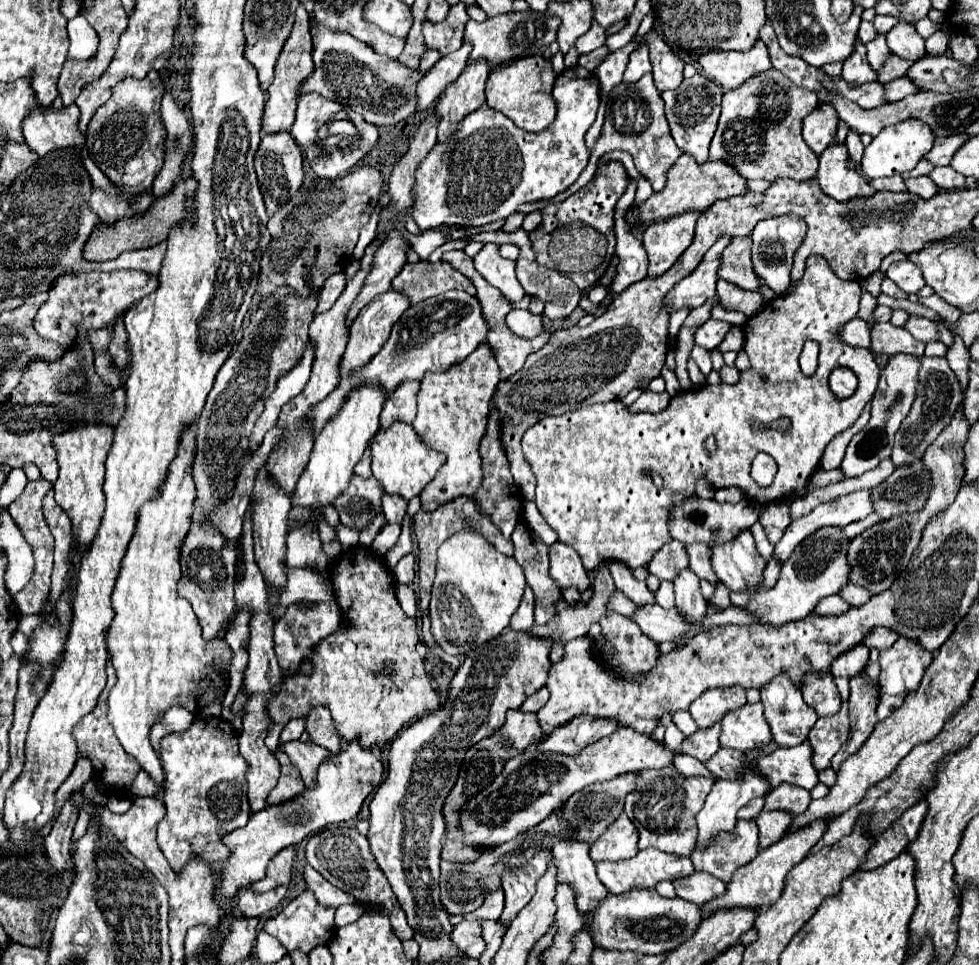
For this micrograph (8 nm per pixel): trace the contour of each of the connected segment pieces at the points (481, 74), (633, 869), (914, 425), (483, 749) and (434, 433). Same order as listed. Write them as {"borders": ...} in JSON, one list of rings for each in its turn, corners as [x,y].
{"borders":[[[[481,57],[479,61],[467,65],[461,77],[457,77],[457,81],[453,81],[443,91],[437,103],[437,115],[441,117],[439,141],[445,141],[457,129],[457,123],[465,115],[469,115],[485,103],[485,81],[489,71],[491,67],[487,59]]],[[[645,849],[645,851],[639,851],[633,859],[629,861],[619,861],[619,863],[611,863],[611,861],[601,861],[597,863],[597,875],[601,879],[601,883],[615,895],[621,895],[621,893],[627,893],[631,889],[655,889],[655,885],[659,881],[665,881],[665,879],[679,879],[679,877],[687,877],[691,875],[695,869],[693,869],[693,863],[685,857],[673,857],[669,853],[663,853],[659,849]]],[[[937,357],[920,358],[921,367],[919,369],[919,383],[917,383],[917,397],[913,401],[909,417],[901,423],[901,429],[895,435],[895,447],[893,447],[893,463],[897,467],[901,465],[911,465],[917,461],[925,449],[935,441],[935,437],[949,425],[953,413],[957,411],[957,405],[961,403],[961,387],[957,385],[957,377],[953,377],[953,371],[949,369],[945,359]]],[[[509,711],[505,725],[493,737],[483,739],[481,743],[473,745],[473,749],[469,749],[465,753],[465,759],[463,759],[461,769],[459,769],[459,779],[453,785],[453,789],[447,795],[445,805],[443,805],[443,819],[447,825],[447,833],[445,833],[441,859],[451,861],[451,863],[471,863],[471,861],[477,861],[481,857],[483,851],[479,847],[463,843],[461,811],[477,793],[481,793],[481,789],[485,789],[497,775],[501,775],[501,771],[509,759],[513,759],[515,755],[525,751],[529,745],[537,743],[537,737],[541,737],[541,729],[537,729],[537,715],[523,713],[523,711]]],[[[485,343],[465,357],[465,361],[449,367],[447,371],[425,373],[417,395],[419,411],[413,427],[429,447],[445,453],[447,461],[437,471],[437,477],[419,495],[423,511],[435,511],[453,497],[469,497],[481,483],[481,457],[477,453],[477,445],[485,435],[489,399],[493,397],[497,383],[497,361],[493,361],[493,351]]]]}

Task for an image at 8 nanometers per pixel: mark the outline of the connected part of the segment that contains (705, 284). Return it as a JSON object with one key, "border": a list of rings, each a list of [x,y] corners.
{"border":[[[721,235],[717,243],[705,253],[701,265],[695,269],[693,275],[685,277],[677,283],[675,289],[671,289],[667,297],[667,311],[675,311],[679,307],[699,307],[709,297],[715,295],[715,283],[719,281],[719,265],[721,265],[721,253],[731,243],[729,235]]]}

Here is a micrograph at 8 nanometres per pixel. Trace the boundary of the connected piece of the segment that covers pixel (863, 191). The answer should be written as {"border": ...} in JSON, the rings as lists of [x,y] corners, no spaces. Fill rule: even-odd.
{"border":[[[843,143],[829,145],[819,157],[817,181],[825,195],[835,201],[849,201],[855,197],[869,197],[875,189],[863,177],[859,169],[847,167],[847,147]]]}

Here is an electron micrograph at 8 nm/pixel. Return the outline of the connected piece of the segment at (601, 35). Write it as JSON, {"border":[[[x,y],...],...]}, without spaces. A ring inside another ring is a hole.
{"border":[[[593,21],[589,33],[585,33],[583,37],[577,39],[575,43],[575,49],[579,55],[585,55],[585,53],[591,53],[595,51],[597,47],[601,47],[605,43],[605,29],[601,25],[597,25],[597,21]]]}

